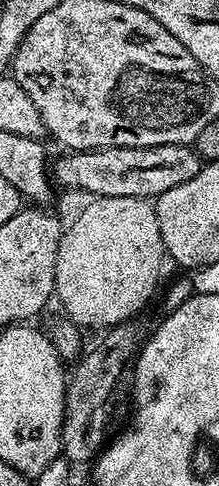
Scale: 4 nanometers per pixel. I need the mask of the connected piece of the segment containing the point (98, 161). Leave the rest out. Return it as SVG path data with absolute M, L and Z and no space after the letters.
M162 144L161 146L107 146L101 150L77 150L75 152L65 153L65 158L55 159L54 162L54 178L57 183L60 182L64 186L69 186L72 190L85 190L88 196L99 196L101 198L142 198L145 200L155 200L162 192L166 192L170 188L178 188L178 184L186 184L186 180L190 180L194 176L198 176L202 159L191 145L185 144Z

